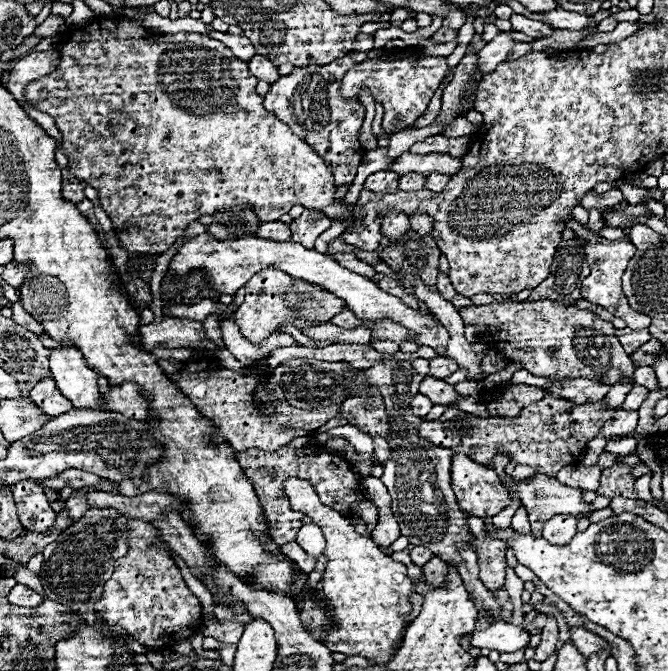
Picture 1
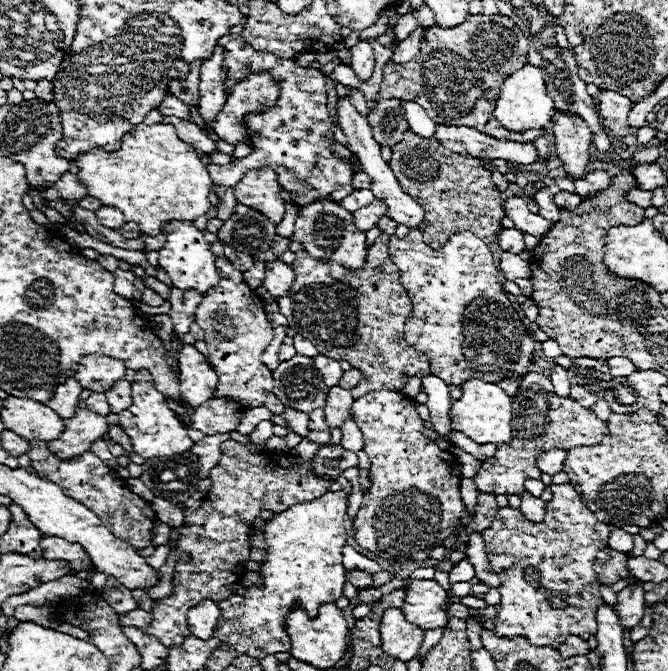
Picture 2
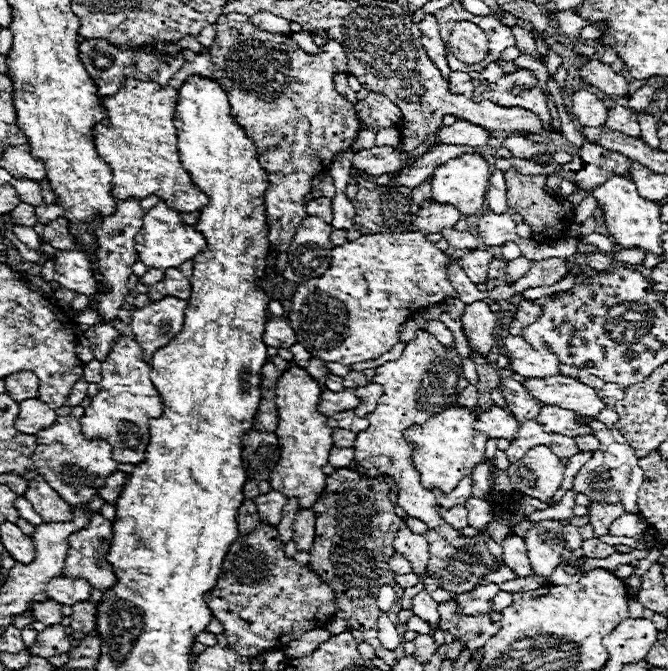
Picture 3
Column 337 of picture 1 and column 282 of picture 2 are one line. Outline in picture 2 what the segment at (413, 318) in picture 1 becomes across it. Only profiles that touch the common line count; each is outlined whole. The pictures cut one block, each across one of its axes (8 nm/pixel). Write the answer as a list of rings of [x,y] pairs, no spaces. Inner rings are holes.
[[[272,260],[272,262],[264,262],[264,264],[266,264],[264,286],[268,288],[268,292],[274,298],[284,296],[290,290],[290,286],[294,284],[294,268],[280,260]]]

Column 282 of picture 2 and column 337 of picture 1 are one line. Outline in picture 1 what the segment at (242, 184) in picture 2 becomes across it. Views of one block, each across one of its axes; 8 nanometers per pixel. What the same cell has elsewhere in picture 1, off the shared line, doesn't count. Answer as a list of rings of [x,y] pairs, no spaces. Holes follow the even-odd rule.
[[[100,18],[92,24],[86,24],[82,28],[76,28],[72,32],[64,34],[66,44],[60,46],[60,64],[58,68],[50,74],[50,78],[38,78],[34,82],[30,82],[24,88],[24,96],[26,100],[38,108],[40,112],[46,112],[54,118],[56,128],[62,132],[64,138],[64,152],[70,160],[68,168],[70,172],[88,182],[90,186],[94,186],[98,190],[98,200],[100,200],[100,208],[110,216],[112,224],[114,224],[114,232],[116,238],[120,242],[120,246],[128,252],[152,252],[152,254],[162,254],[166,252],[176,238],[182,236],[182,232],[188,228],[190,222],[198,220],[200,216],[206,214],[216,214],[222,210],[228,210],[232,206],[248,206],[250,210],[254,210],[258,214],[258,218],[262,222],[270,222],[270,220],[278,220],[282,214],[288,214],[288,210],[296,204],[308,208],[308,210],[320,210],[324,214],[328,214],[330,218],[342,216],[346,220],[346,224],[354,224],[356,218],[356,206],[352,210],[346,210],[342,206],[342,200],[334,200],[334,176],[330,172],[330,168],[324,164],[324,160],[318,158],[318,154],[314,150],[310,150],[310,146],[298,138],[296,134],[292,134],[292,130],[288,130],[288,126],[284,126],[272,112],[264,110],[262,106],[262,96],[256,94],[256,78],[250,74],[248,64],[240,62],[238,58],[234,58],[234,54],[218,40],[208,38],[204,34],[194,34],[194,32],[178,32],[178,34],[154,34],[148,32],[144,26],[130,22],[126,18]]]

